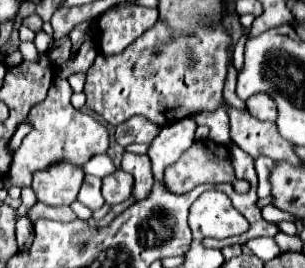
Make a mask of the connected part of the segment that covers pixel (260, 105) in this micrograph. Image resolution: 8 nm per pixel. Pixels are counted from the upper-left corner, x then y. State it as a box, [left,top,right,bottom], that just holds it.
[247,93,275,121]

